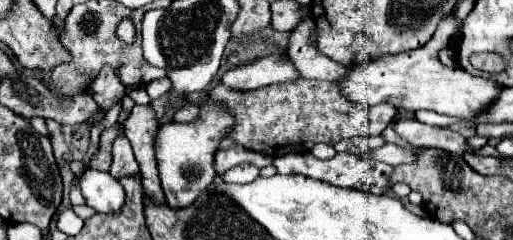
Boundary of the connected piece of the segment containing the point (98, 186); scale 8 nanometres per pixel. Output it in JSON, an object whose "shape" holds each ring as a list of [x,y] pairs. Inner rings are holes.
{"shape":[[[87,168],[79,178],[79,186],[87,206],[95,208],[99,214],[119,212],[125,202],[123,186],[109,172]]]}

